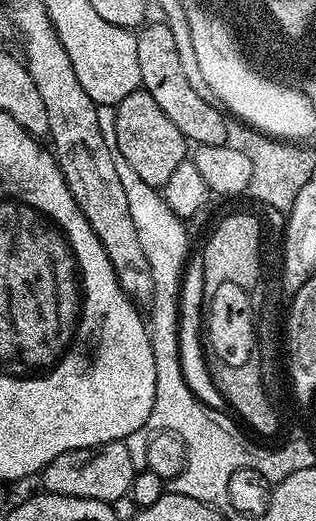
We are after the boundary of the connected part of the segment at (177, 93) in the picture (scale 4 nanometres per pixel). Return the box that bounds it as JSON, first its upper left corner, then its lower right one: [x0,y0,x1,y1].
[135,22,203,135]

